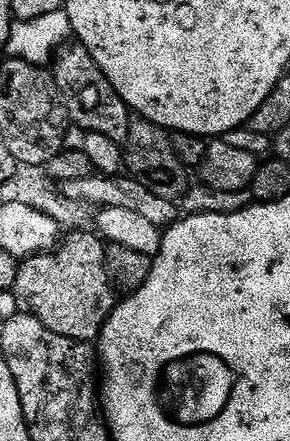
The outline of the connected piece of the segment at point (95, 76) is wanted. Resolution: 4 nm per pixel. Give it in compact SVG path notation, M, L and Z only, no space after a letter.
M78 40L69 41L56 52L54 62L54 77L64 106L68 110L68 117L73 123L81 126L81 131L89 134L102 134L119 142L127 143L128 129L134 121L127 104L118 96L118 92L106 80L102 68L90 56L90 52Z

